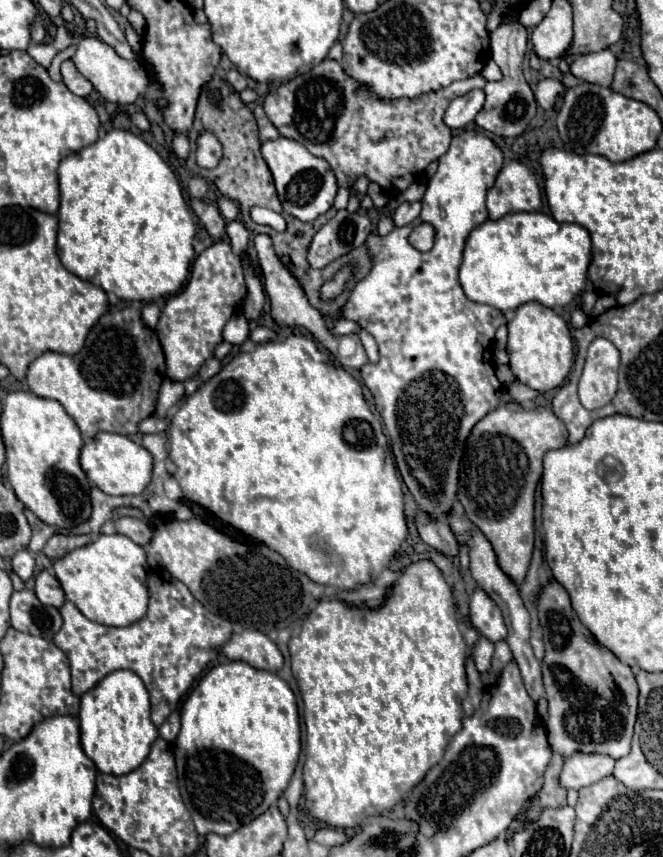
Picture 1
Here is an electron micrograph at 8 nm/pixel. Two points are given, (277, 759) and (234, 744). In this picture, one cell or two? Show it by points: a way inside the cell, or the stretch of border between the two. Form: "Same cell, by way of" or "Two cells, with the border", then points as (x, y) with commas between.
Same cell, by way of (255, 750)

